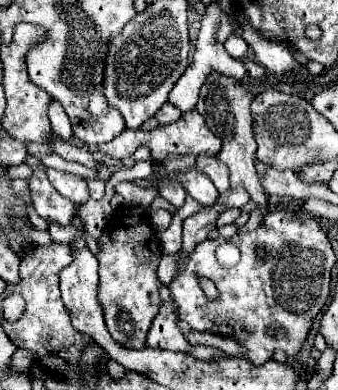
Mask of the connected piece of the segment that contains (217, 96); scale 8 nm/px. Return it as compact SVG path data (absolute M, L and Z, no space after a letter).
M211 72L207 76L207 82L201 88L199 102L197 102L195 110L205 118L209 130L215 136L219 136L223 142L223 148L217 156L231 170L231 186L233 188L243 186L249 192L251 200L257 202L257 210L267 214L267 196L261 190L261 184L259 184L259 178L255 172L255 160L253 160L253 156L255 156L255 134L253 134L253 126L251 126L253 118L249 112L251 102L253 102L253 94L249 90L245 90L239 80L223 76L219 72Z

